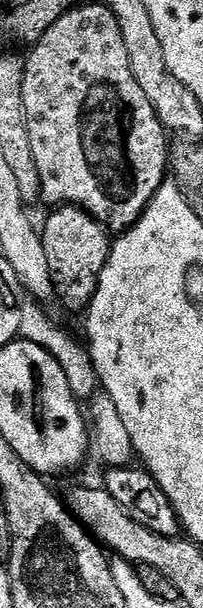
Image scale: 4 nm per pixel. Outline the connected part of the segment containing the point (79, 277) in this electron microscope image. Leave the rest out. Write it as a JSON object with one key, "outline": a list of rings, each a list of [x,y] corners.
{"outline":[[[60,206],[52,209],[50,213],[47,223],[41,226],[41,237],[43,251],[49,260],[49,272],[51,273],[51,283],[55,289],[55,298],[69,313],[82,315],[91,305],[93,296],[97,292],[99,274],[105,268],[107,258],[111,254],[113,238],[107,227],[99,223],[92,214],[85,213],[79,206]]]}

